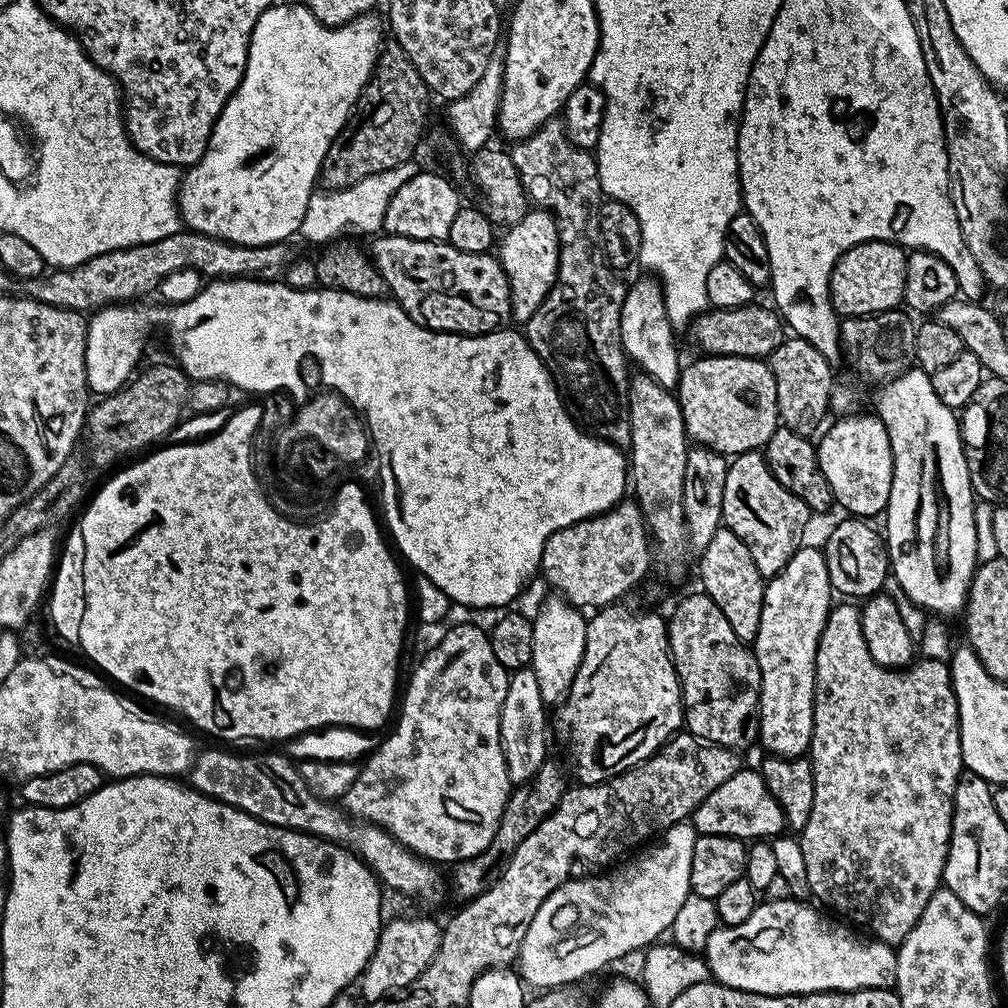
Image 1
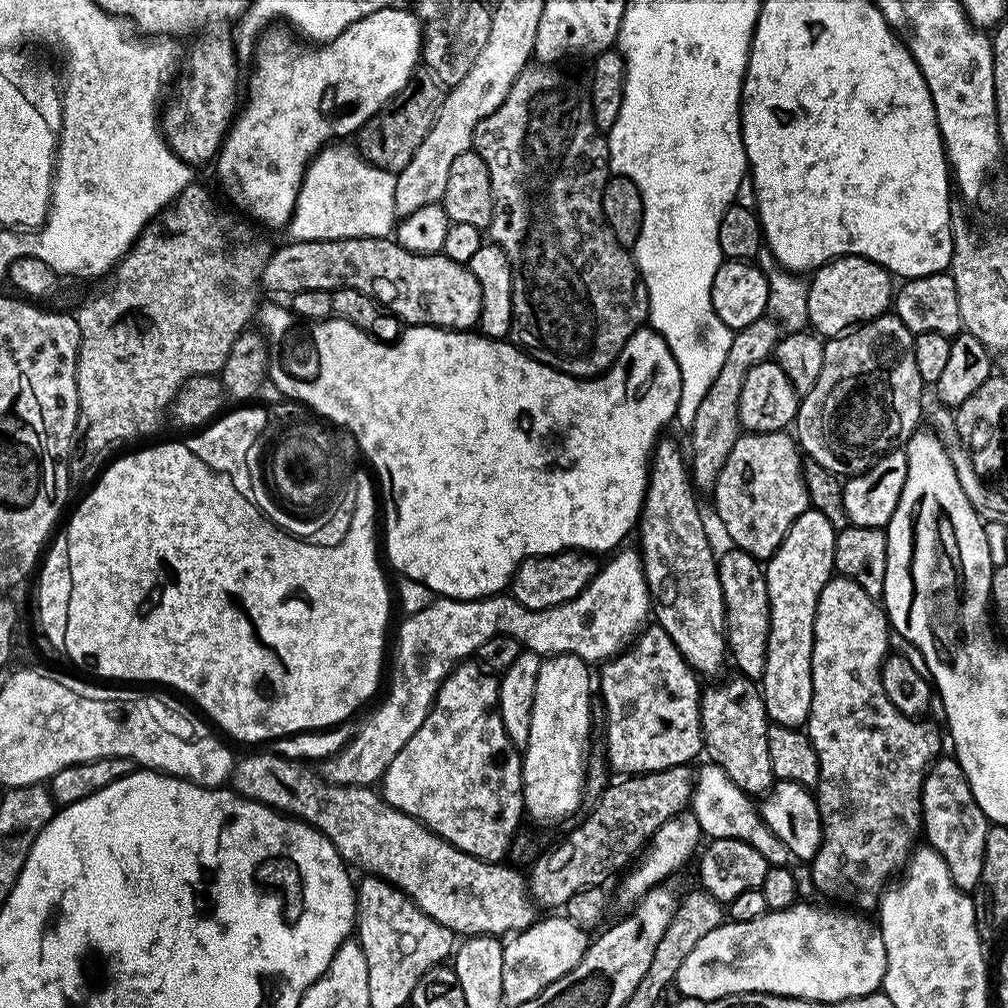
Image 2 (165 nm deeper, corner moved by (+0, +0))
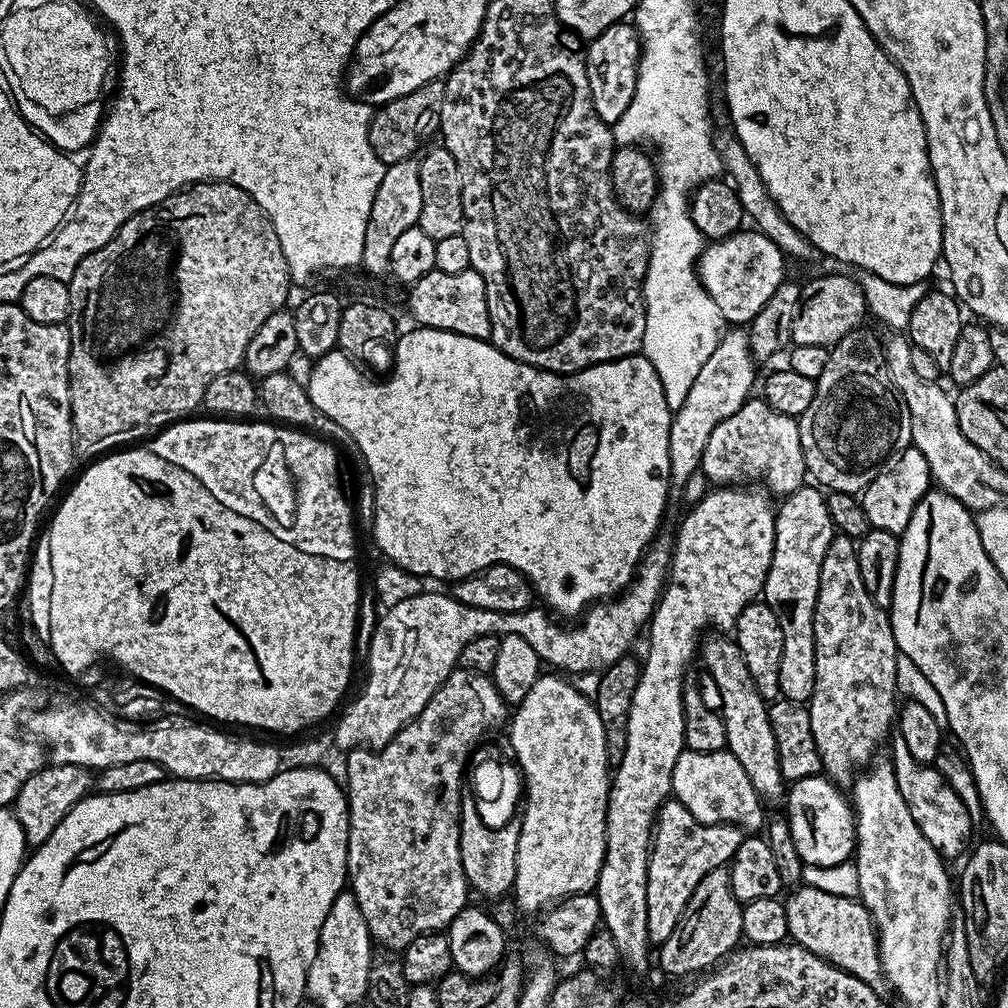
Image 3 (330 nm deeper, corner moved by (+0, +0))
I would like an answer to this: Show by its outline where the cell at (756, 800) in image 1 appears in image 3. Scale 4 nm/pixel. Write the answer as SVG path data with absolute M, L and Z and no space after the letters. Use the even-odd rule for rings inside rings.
M827 775L811 776L795 781L787 789L786 801L788 800L788 812L786 819L790 826L790 834L794 838L794 846L798 846L798 854L803 858L805 865L816 868L836 868L844 859L853 855L856 847L856 818L854 809L844 796L836 788Z

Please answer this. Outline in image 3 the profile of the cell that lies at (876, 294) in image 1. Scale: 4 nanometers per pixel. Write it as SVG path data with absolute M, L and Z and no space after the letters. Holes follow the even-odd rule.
M816 276L800 290L800 308L792 327L792 344L831 346L842 337L857 331L866 317L864 295L860 283L849 276Z

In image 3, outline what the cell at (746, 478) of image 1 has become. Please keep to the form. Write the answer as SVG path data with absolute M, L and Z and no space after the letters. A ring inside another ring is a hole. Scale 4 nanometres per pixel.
M749 398L742 407L734 410L734 414L730 414L730 418L714 426L714 434L710 434L710 442L706 442L706 450L702 454L700 472L712 486L728 486L733 482L743 481L740 479L743 478L744 472L748 472L749 478L752 479L749 481L764 480L763 487L776 498L783 498L794 490L805 487L804 451L800 441L800 425L797 417L787 416L774 410L763 398Z

